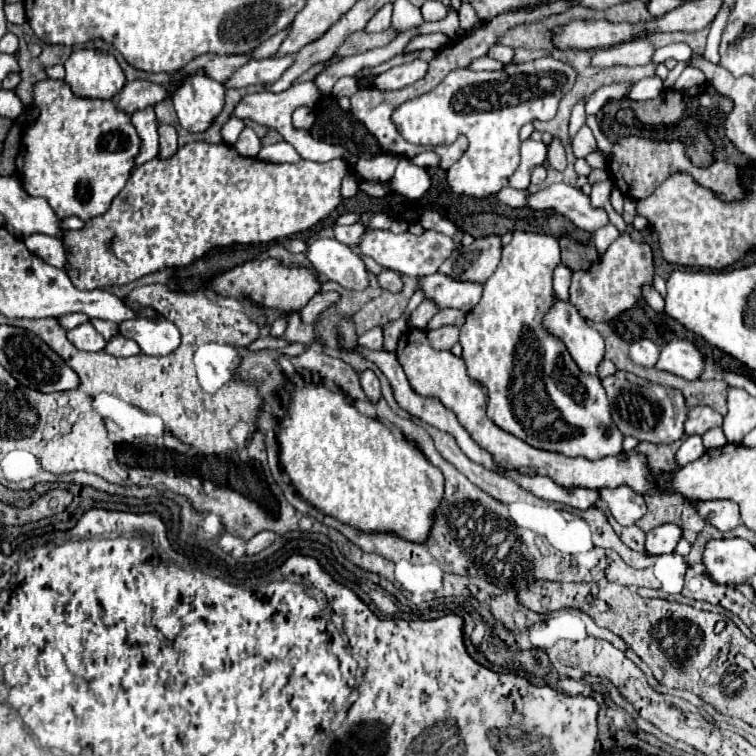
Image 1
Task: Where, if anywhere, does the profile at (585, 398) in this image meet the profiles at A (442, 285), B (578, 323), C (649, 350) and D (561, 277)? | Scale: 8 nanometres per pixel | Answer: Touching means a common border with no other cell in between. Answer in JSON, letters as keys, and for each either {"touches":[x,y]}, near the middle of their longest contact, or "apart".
{"A":{"touches":[477,302]},"B":{"touches":[562,341]},"C":"apart","D":{"touches":[552,278]}}

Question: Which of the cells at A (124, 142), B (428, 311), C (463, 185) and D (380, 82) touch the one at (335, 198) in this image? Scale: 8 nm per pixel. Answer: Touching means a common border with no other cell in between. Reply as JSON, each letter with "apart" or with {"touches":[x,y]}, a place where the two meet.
{"A":{"touches":[114,197]},"B":"apart","C":"apart","D":"apart"}

